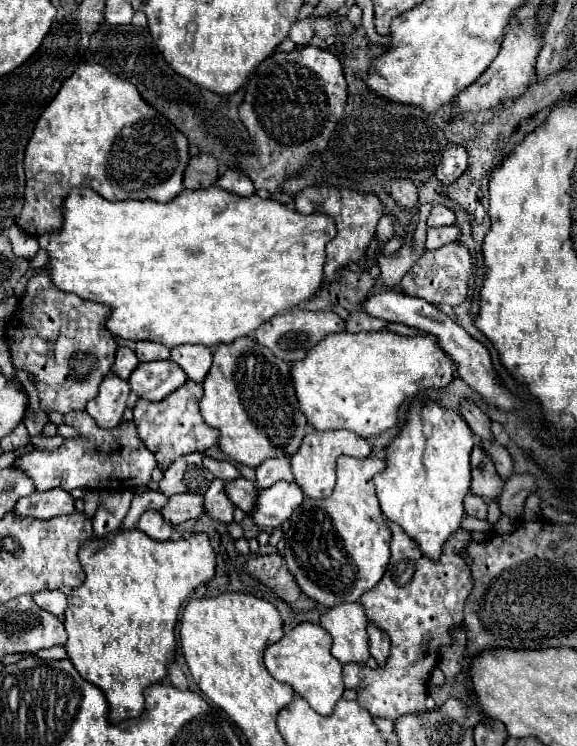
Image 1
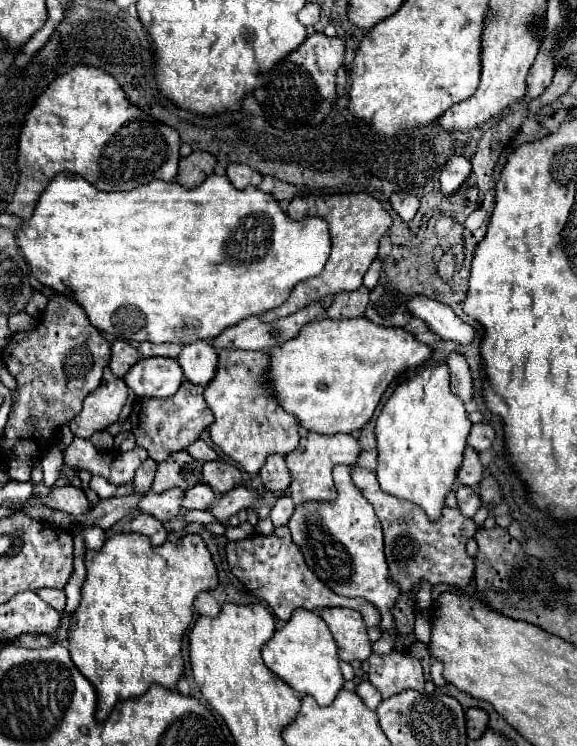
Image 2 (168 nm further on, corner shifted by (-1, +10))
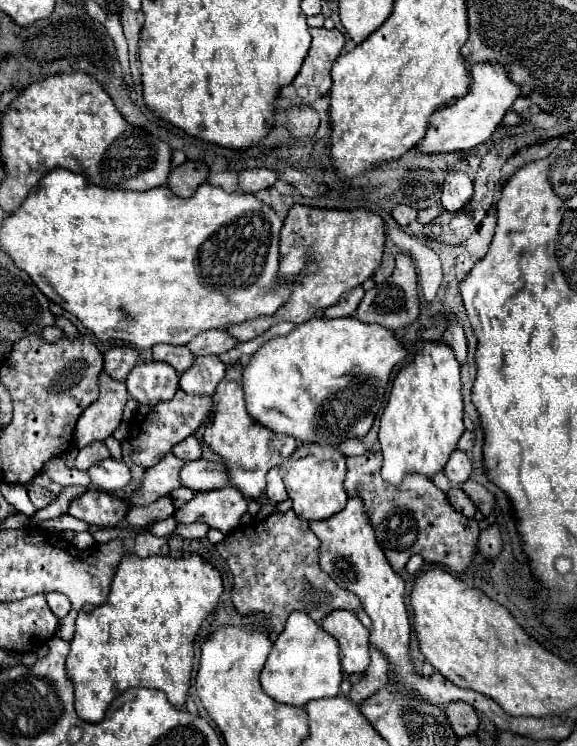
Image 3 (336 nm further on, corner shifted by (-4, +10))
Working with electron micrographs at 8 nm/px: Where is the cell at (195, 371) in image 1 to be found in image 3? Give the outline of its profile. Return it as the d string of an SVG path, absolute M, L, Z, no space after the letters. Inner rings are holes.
M216 355L196 357L192 369L180 375L180 389L190 395L212 395L224 379L224 363Z

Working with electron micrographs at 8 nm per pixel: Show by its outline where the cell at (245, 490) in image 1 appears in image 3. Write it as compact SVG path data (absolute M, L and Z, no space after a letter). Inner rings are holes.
M196 459L184 465L184 469L180 471L180 481L192 491L220 489L228 485L228 471L220 461Z

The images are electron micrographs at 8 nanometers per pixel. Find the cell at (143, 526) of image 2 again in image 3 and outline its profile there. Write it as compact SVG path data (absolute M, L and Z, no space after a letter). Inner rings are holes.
M142 531L136 537L134 555L138 557L150 557L150 555L168 555L168 541L166 537L154 537L148 531Z

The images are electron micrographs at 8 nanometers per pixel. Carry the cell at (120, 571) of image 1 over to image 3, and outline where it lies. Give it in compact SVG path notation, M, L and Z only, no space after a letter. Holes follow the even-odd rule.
M126 555L114 573L108 601L100 607L86 607L78 613L76 619L76 633L70 641L66 669L76 687L76 711L80 719L88 723L102 721L110 703L130 687L148 687L164 691L168 701L176 709L182 709L190 689L194 639L198 635L202 621L216 611L220 595L220 573L198 555L188 555L180 559L138 559L136 555Z

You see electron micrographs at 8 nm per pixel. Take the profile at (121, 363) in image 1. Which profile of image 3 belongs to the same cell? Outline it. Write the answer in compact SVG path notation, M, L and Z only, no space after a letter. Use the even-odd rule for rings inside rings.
M128 345L112 347L110 351L104 353L104 371L116 381L124 381L136 363L138 363L138 351Z

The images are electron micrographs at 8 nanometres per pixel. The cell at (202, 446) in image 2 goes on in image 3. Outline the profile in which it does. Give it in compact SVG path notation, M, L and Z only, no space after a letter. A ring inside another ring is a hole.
M186 437L184 441L180 441L178 445L172 447L172 453L176 457L180 457L182 461L194 461L194 459L202 457L202 449L200 449L200 443L196 441L196 437Z

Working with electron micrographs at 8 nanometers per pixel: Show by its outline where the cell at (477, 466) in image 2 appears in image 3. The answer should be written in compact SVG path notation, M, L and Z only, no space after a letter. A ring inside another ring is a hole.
M456 449L452 453L452 457L448 459L448 463L444 465L444 473L446 473L446 477L454 485L460 485L460 483L464 483L470 477L470 473L472 473L472 461L466 457L464 451Z

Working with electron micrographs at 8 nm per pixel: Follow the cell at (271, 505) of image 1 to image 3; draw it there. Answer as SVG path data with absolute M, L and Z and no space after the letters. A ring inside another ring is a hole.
M232 485L210 489L208 493L196 493L192 501L174 511L174 519L178 525L200 521L214 529L220 529L222 533L230 533L232 529L236 529L242 515L244 495Z

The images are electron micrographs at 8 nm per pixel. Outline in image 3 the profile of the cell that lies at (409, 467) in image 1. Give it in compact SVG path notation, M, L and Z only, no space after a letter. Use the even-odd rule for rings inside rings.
M416 341L416 357L408 365L404 365L392 383L392 391L388 397L388 405L384 407L380 419L380 445L384 455L382 479L398 485L402 483L406 473L420 473L432 479L438 471L444 469L450 453L456 449L458 439L464 433L462 423L462 395L460 395L460 363L448 345L442 341Z

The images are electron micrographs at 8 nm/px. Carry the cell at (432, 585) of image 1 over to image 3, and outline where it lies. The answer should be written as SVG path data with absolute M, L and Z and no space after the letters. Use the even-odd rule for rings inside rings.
M366 451L358 457L346 457L346 467L348 473L344 479L344 491L348 497L362 499L376 539L394 569L404 569L408 557L414 553L420 553L428 565L458 573L468 569L476 549L478 523L456 513L444 491L440 491L426 477L416 477L416 473L412 477L404 477L404 485L388 485L380 477L380 451Z

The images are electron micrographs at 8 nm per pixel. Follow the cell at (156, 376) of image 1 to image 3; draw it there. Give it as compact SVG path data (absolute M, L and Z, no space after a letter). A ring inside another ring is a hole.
M140 363L128 373L126 389L138 403L156 405L174 397L178 389L178 373L166 363Z

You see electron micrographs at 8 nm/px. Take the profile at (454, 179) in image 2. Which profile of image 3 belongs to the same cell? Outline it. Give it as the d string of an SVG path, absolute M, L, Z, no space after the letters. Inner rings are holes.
M450 173L442 187L442 207L450 213L460 211L472 199L472 181L466 173Z

